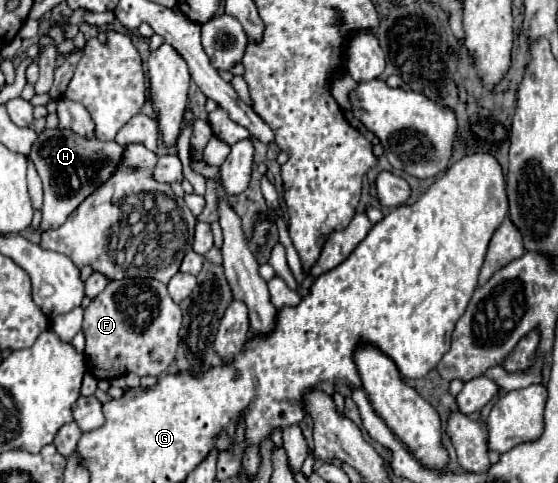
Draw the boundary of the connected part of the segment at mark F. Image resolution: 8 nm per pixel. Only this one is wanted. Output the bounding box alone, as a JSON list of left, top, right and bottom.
[82,278,182,380]

